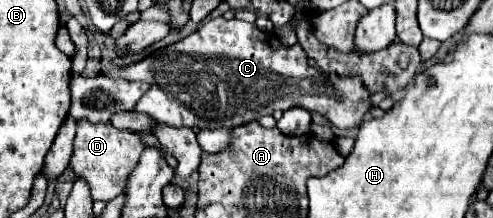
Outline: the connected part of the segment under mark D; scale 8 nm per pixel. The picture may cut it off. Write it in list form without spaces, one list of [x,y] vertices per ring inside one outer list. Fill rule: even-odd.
[[[79,120],[71,168],[79,178],[87,180],[93,200],[109,202],[125,190],[127,178],[137,166],[143,150],[145,144],[141,142],[141,134],[133,134],[129,130],[117,130],[111,124],[93,124],[89,120]]]

